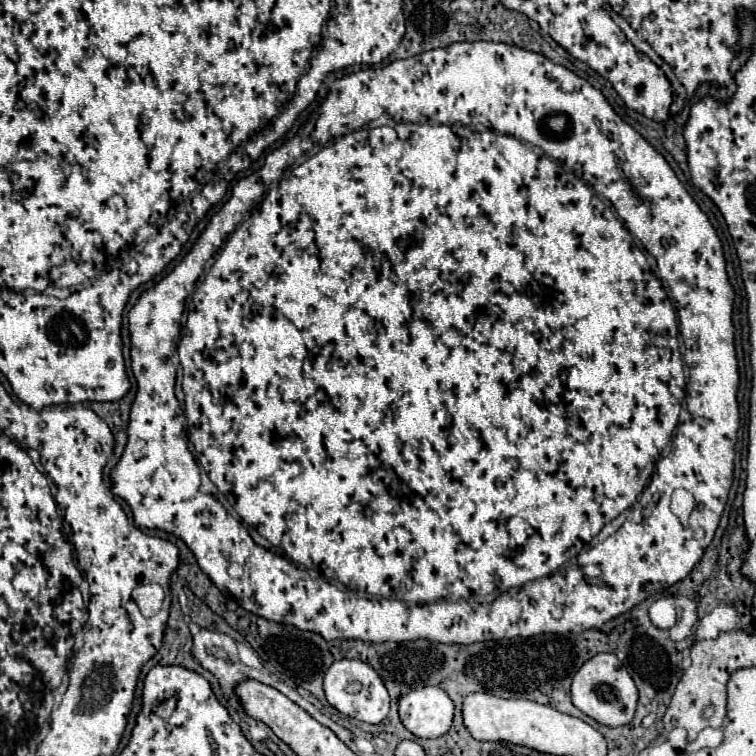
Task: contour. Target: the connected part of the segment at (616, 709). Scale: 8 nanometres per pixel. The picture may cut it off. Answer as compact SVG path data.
M599 653L585 661L583 667L575 673L571 683L571 699L579 711L583 711L597 723L607 727L621 727L633 719L639 693L623 663L613 653Z

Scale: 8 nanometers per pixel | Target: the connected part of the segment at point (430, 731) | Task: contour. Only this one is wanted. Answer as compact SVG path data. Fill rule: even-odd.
M439 687L413 689L399 699L399 717L415 737L437 739L453 723L453 701Z

